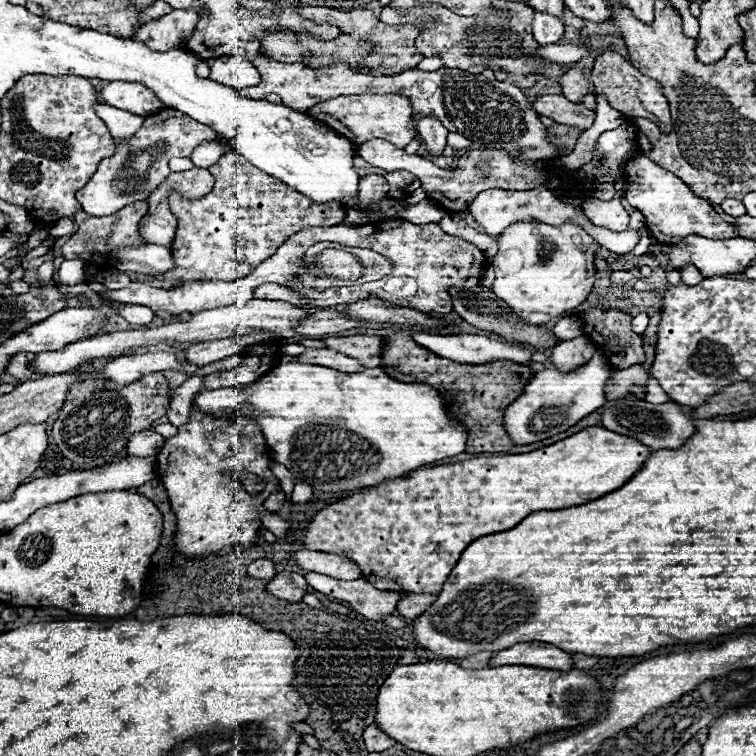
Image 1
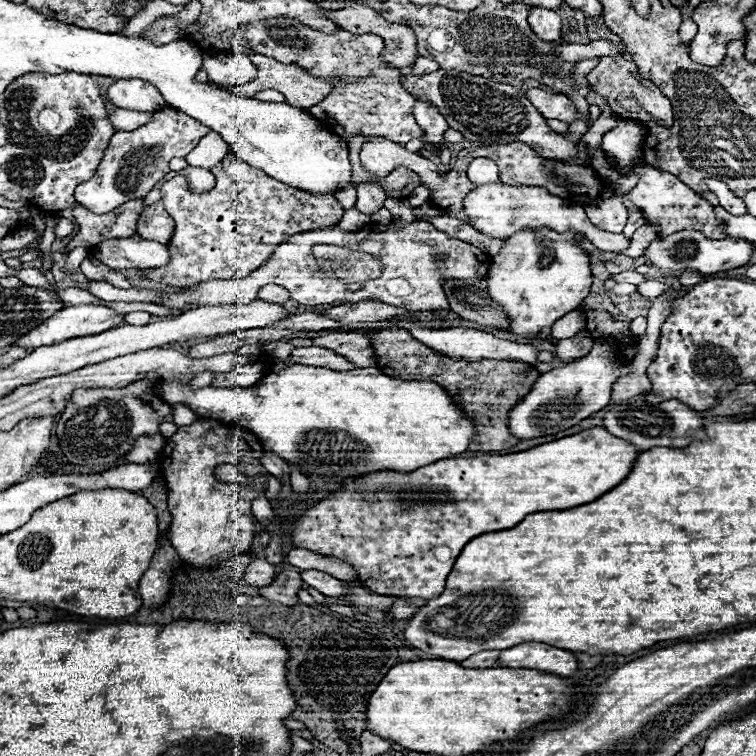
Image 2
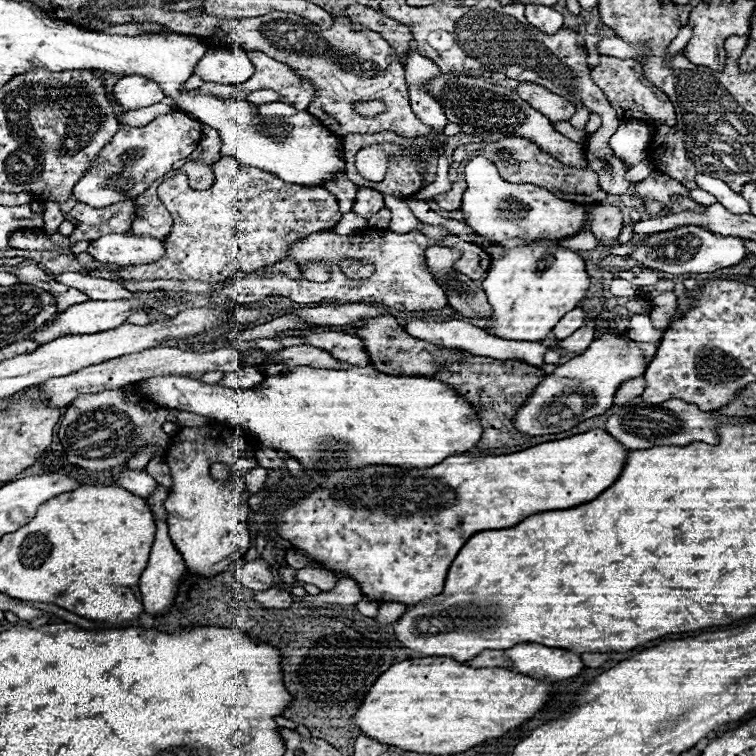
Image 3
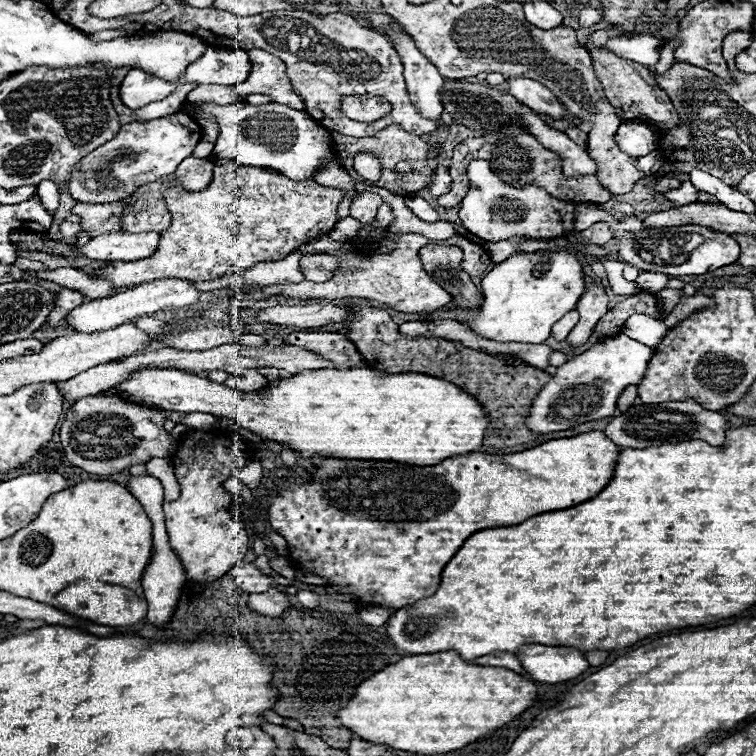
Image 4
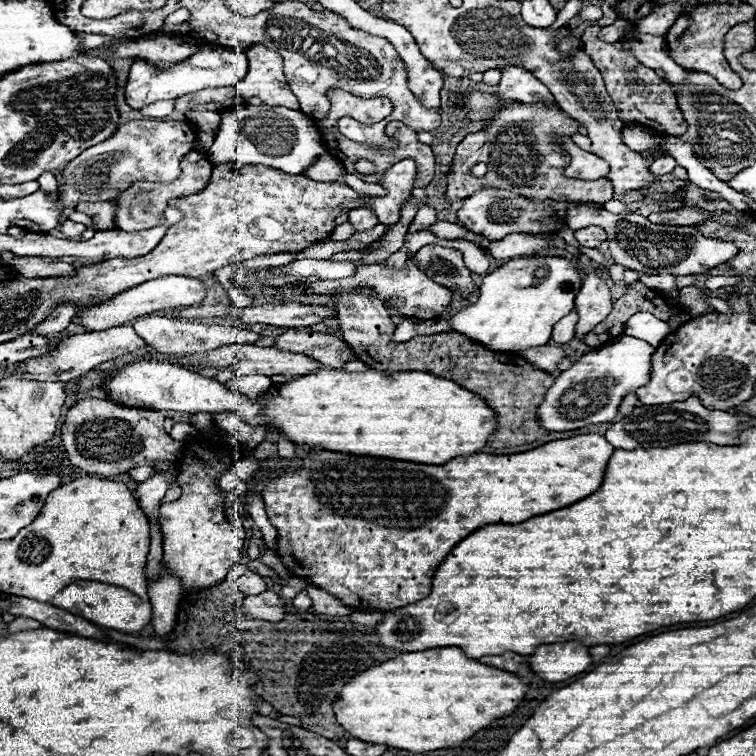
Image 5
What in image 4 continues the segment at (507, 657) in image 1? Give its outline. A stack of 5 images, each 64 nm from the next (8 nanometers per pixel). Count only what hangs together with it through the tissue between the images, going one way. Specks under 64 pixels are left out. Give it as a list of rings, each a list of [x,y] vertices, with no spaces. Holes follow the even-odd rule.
[[[532,644],[524,646],[516,656],[534,680],[548,684],[572,680],[590,668],[584,654],[574,646]]]

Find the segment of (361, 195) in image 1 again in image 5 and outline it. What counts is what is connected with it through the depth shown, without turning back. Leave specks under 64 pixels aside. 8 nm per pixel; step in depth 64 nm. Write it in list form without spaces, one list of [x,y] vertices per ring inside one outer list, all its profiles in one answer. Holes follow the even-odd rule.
[[[354,208],[348,212],[348,222],[352,224],[354,232],[366,232],[378,224],[378,218],[370,208]]]

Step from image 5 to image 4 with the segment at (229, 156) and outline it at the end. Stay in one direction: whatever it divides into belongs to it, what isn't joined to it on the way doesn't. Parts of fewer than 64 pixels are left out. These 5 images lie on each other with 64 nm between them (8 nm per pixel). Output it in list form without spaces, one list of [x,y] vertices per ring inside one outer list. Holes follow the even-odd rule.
[[[234,102],[230,106],[190,104],[186,110],[188,114],[216,118],[220,136],[212,150],[214,160],[234,158],[244,166],[270,168],[292,180],[310,180],[322,164],[336,158],[332,152],[332,138],[328,130],[304,110],[292,110],[274,102],[264,106],[252,106],[248,102]]]

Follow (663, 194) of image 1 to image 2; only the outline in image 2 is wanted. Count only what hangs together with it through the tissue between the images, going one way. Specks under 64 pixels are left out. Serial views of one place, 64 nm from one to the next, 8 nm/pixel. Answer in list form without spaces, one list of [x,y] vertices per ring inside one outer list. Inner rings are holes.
[[[646,162],[636,164],[634,170],[640,170],[642,176],[640,182],[628,192],[628,198],[634,202],[634,206],[642,208],[644,216],[652,224],[658,224],[660,234],[674,234],[678,230],[700,230],[708,238],[726,238],[726,234],[722,234],[722,228],[714,218],[714,208],[706,200],[702,200],[696,192],[692,192],[684,182],[680,182],[676,176],[656,170]]]

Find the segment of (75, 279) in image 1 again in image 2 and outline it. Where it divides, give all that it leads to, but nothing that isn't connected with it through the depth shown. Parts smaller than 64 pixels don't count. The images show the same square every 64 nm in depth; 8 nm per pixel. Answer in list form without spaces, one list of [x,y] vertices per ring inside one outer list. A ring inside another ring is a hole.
[[[74,248],[68,252],[68,260],[66,260],[66,268],[72,272],[76,268],[80,268],[82,260],[88,256],[88,250],[86,248]]]

